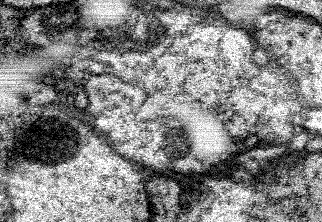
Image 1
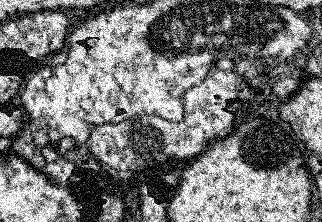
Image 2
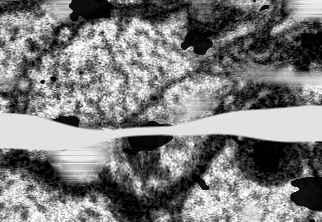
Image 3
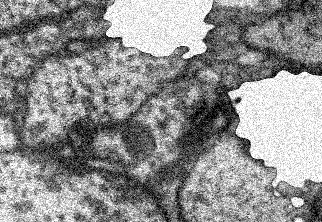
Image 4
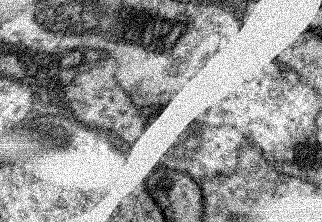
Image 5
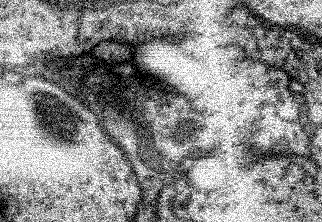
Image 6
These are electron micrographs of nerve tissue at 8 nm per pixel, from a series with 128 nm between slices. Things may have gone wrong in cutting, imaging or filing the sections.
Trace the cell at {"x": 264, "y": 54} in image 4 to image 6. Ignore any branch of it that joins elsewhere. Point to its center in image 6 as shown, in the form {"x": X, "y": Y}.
{"x": 108, "y": 52}

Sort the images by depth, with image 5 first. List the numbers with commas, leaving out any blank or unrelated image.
5, 2, 1, 3, 4, 6

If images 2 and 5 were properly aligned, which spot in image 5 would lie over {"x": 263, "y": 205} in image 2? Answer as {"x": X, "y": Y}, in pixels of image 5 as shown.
{"x": 37, "y": 188}

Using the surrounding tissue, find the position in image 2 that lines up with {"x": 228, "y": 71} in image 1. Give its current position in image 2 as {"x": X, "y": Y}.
{"x": 93, "y": 71}

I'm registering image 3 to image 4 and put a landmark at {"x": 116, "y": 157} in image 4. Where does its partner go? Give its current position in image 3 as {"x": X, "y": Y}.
{"x": 116, "y": 170}

